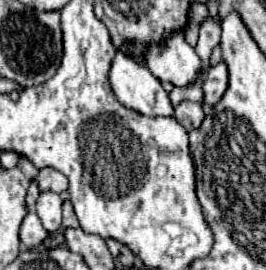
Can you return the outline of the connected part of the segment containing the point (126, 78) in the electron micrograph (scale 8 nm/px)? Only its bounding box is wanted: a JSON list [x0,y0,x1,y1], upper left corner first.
[110,51,174,117]

